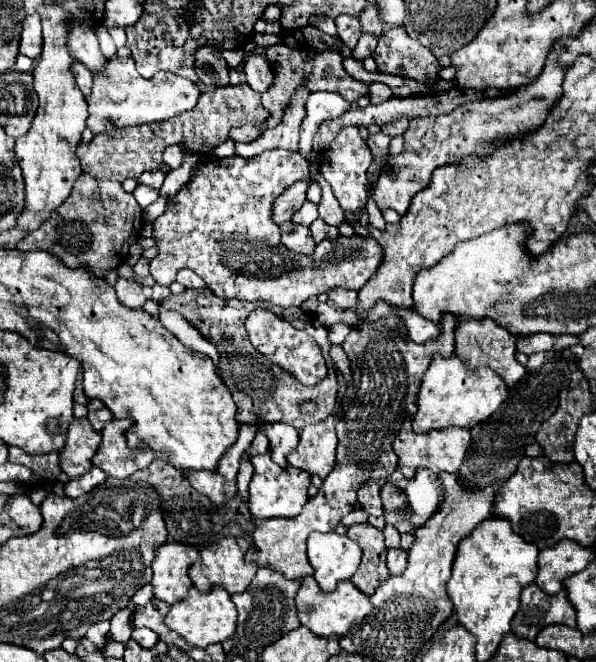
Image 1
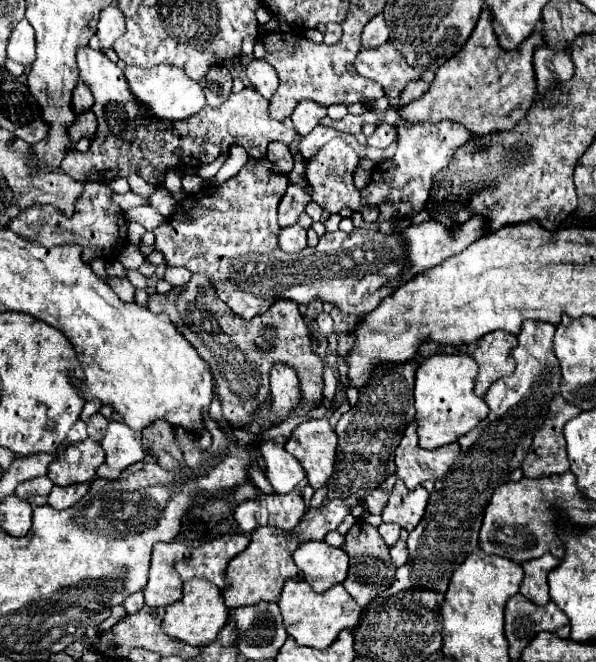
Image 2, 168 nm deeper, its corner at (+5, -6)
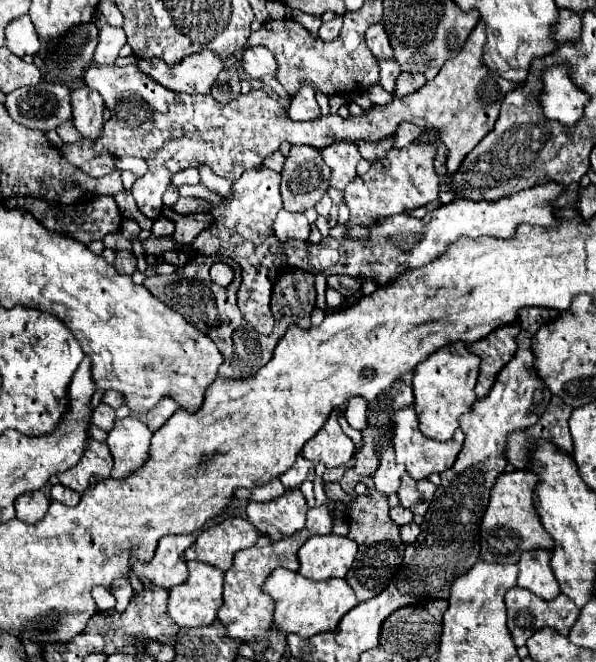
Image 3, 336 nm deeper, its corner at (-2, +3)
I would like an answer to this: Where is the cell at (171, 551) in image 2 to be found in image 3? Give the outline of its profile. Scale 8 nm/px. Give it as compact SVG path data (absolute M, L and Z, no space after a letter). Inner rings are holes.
M167 535L159 539L151 561L131 559L133 571L147 585L163 585L165 589L187 581L187 563L183 551L195 541L193 535Z

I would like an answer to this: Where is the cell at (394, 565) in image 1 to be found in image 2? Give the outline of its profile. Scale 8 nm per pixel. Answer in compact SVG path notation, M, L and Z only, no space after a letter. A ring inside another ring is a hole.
M396 542L396 546L390 548L390 558L392 558L392 564L396 568L404 566L408 562L408 548L406 548L406 542Z

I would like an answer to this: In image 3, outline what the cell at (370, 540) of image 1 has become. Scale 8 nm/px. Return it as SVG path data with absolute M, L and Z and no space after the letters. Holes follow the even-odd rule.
M347 467L347 471L343 473L343 477L339 479L341 487L345 493L353 495L357 481L363 481L369 485L371 495L369 497L355 497L353 503L349 503L349 515L347 515L347 523L349 523L349 533L347 537L357 541L359 545L359 555L355 557L355 563L351 567L351 571L347 573L347 583L353 587L355 595L359 601L367 601L375 595L379 595L379 591L383 591L387 587L387 583L391 583L391 579L397 575L401 561L403 561L403 551L405 551L405 543L399 537L399 525L395 521L391 521L389 517L389 503L387 503L387 495L379 493L373 487L373 479L355 473L351 467Z

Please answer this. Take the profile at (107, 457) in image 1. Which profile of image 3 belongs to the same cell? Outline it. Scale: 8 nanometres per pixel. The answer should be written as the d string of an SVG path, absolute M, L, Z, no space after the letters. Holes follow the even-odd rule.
M137 417L115 421L115 427L107 437L107 445L113 455L113 479L125 479L145 463L151 437L153 433L149 431L149 427Z

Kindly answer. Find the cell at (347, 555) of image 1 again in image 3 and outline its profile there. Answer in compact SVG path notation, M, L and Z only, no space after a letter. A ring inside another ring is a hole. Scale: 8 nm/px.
M339 535L309 537L297 551L299 573L313 581L345 577L357 555L357 543Z

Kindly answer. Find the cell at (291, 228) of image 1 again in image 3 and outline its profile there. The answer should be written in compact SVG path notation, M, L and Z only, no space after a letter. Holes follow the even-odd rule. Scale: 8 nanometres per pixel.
M279 211L275 221L275 235L279 241L291 241L291 239L307 239L309 237L309 221L303 213L291 213L291 211Z

